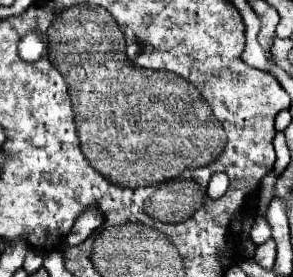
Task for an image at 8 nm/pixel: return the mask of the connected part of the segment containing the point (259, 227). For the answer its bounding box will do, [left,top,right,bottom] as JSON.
[250,217,268,245]

